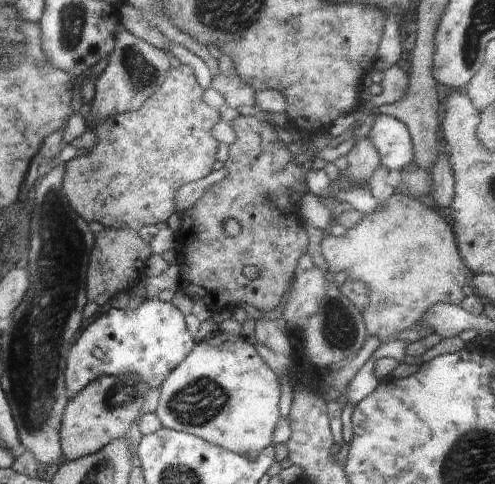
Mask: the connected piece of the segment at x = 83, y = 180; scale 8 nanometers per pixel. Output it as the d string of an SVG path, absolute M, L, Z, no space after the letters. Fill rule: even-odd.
M175 63L161 88L151 94L136 112L96 127L96 145L88 151L81 151L64 165L62 190L75 213L87 223L100 222L105 228L117 230L138 230L148 224L168 224L171 216L177 213L178 188L208 176L218 160L218 142L212 138L210 128L221 120L220 109L204 102L204 90L190 66Z

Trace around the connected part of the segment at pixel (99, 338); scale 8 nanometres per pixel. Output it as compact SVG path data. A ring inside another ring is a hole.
M158 298L147 299L137 308L113 308L98 314L98 320L86 326L76 344L70 348L65 370L68 396L73 397L96 377L106 374L140 378L141 384L148 389L161 386L168 374L194 348L184 317L171 302Z

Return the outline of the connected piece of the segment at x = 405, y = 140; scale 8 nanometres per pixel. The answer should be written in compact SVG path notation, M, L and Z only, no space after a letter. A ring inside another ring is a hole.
M376 114L367 136L380 154L380 165L394 177L414 161L412 137L403 122L390 115Z

